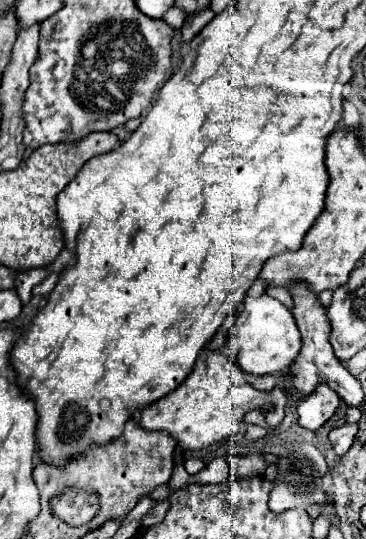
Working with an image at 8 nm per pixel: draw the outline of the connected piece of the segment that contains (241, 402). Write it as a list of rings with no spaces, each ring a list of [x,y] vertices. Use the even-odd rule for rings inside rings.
[[[204,348],[198,356],[192,374],[184,380],[184,384],[156,404],[150,404],[148,410],[142,410],[138,424],[144,430],[168,432],[182,450],[202,450],[214,442],[236,435],[244,414],[250,410],[258,410],[264,402],[284,406],[286,396],[282,390],[260,392],[252,388],[240,368],[236,368],[232,356],[226,356],[220,350],[214,352]]]

